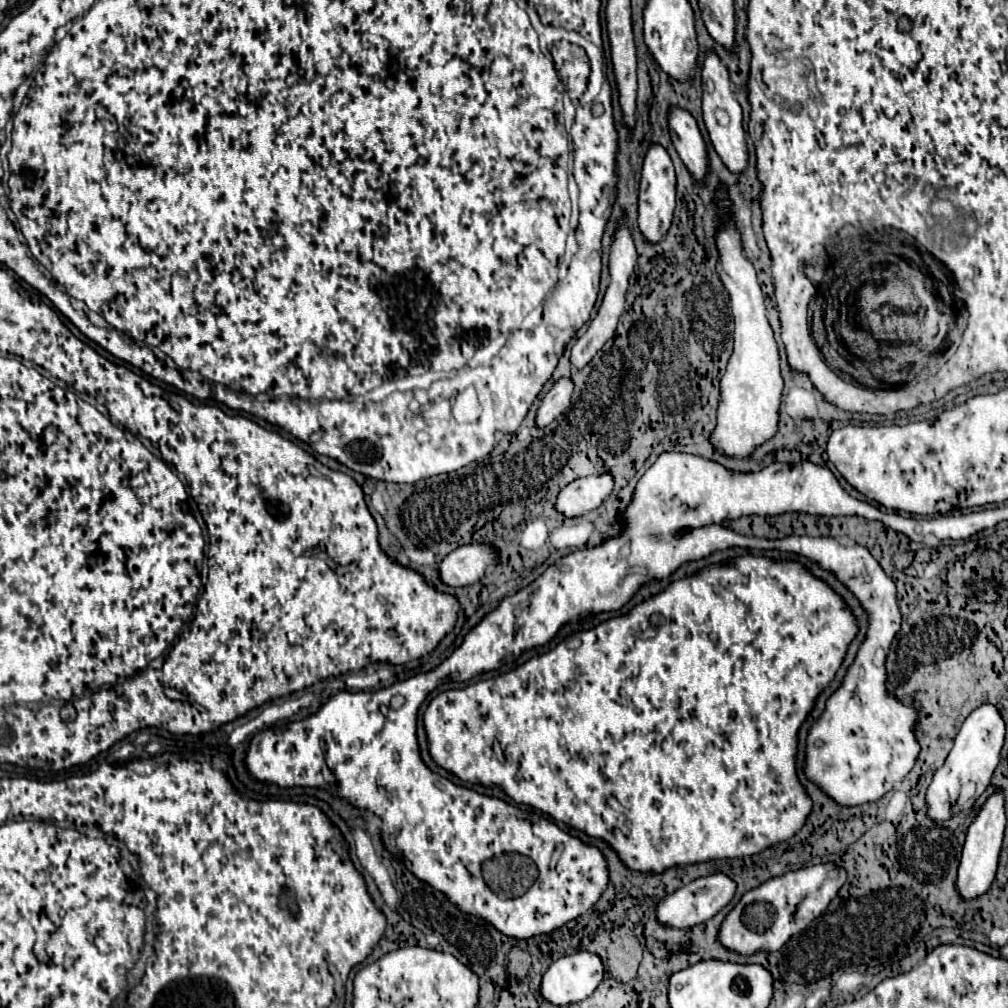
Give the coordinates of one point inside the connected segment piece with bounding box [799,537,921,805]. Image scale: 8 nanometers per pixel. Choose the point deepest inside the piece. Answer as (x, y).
(865, 742)

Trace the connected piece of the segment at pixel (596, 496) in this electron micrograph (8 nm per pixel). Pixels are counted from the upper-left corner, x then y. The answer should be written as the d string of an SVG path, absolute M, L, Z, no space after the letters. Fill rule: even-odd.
M589 475L571 481L565 489L561 489L557 497L557 511L565 517L579 517L593 509L597 509L613 491L613 475Z

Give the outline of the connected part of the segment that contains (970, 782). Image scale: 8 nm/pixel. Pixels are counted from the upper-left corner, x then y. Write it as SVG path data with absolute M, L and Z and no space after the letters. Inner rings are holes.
M983 703L979 705L965 721L963 727L959 729L955 737L955 745L945 759L943 767L937 769L933 775L933 783L927 789L927 807L929 807L929 817L935 821L949 819L951 815L969 809L975 799L987 789L991 775L995 767L999 765L999 753L1003 747L1003 737L1005 737L1005 721L999 713L999 709L993 703Z

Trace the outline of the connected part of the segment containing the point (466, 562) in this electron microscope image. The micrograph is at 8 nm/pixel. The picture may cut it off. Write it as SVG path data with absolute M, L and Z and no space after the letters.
M463 545L443 557L439 563L439 579L449 587L465 587L479 581L497 553L489 545Z

